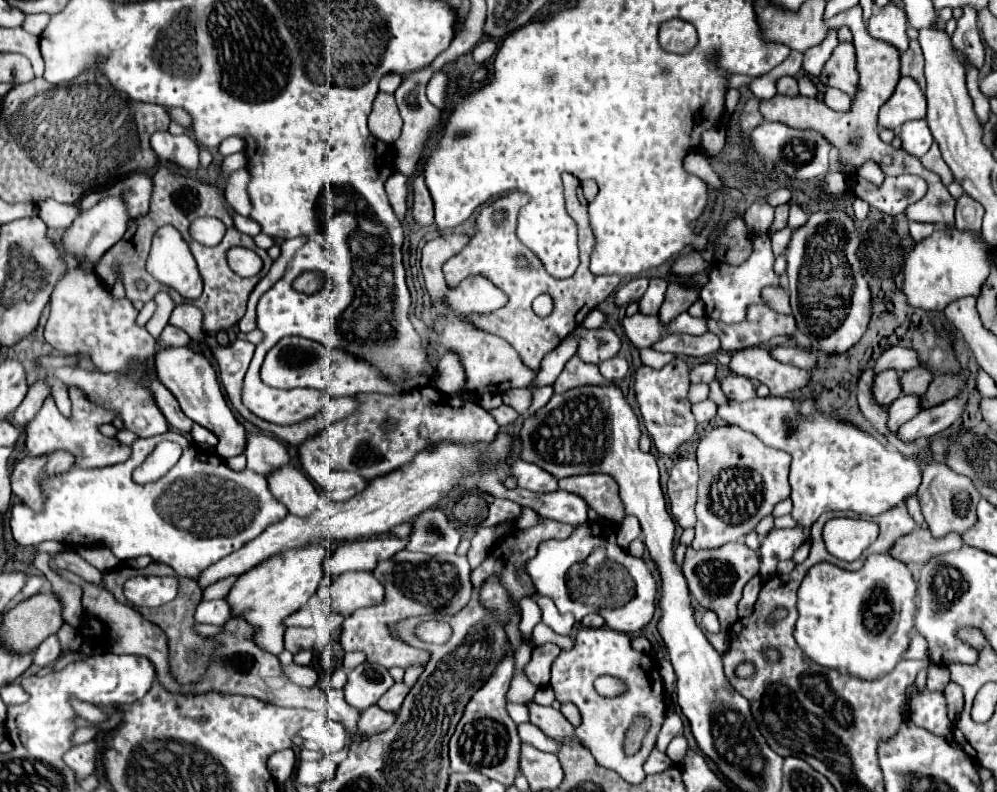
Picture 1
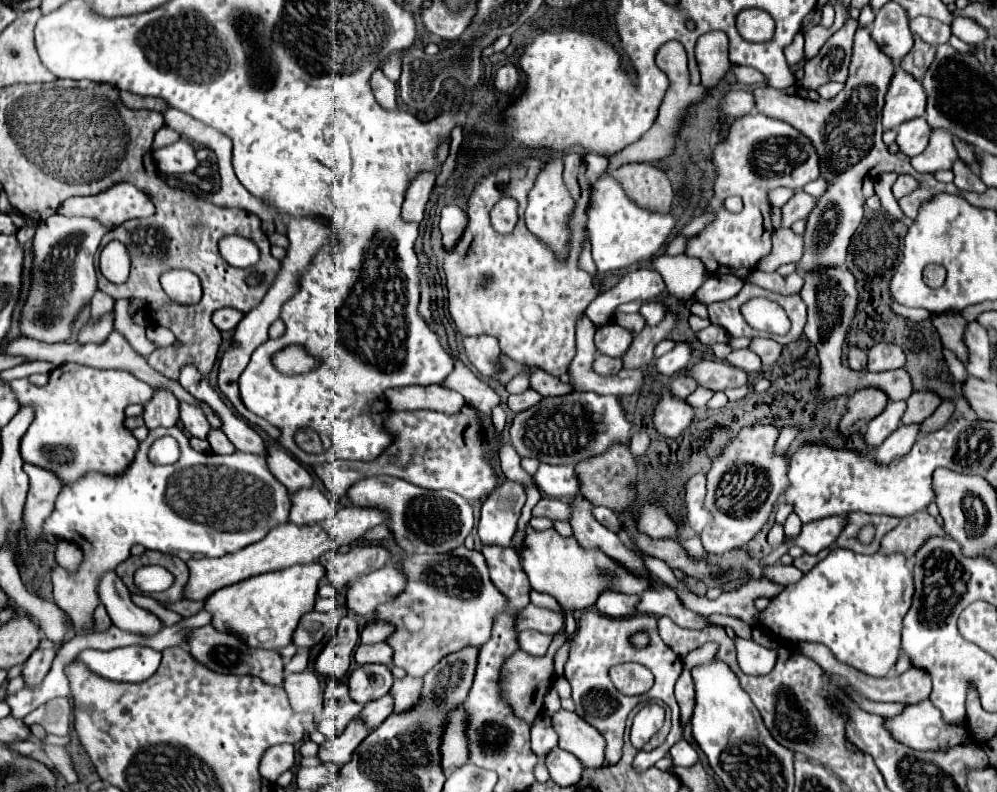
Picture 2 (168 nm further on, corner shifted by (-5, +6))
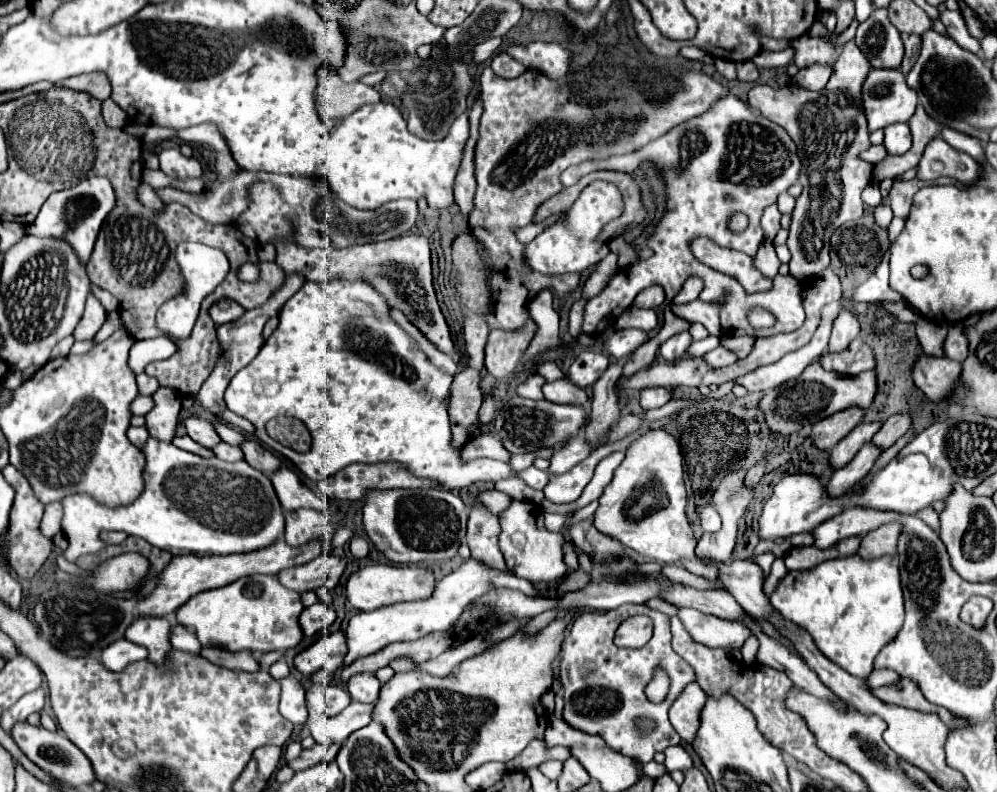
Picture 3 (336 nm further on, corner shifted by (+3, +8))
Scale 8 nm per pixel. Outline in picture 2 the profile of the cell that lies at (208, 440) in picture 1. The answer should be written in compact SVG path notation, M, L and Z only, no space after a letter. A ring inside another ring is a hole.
M212 429L210 435L208 435L208 443L212 445L212 451L214 453L222 453L222 455L230 455L236 451L236 447L228 441L228 437L220 431L220 429Z

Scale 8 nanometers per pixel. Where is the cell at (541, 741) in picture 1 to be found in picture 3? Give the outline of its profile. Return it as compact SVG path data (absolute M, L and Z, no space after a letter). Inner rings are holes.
M532 741L524 753L520 753L516 759L508 761L506 767L508 771L518 771L518 769L526 769L526 767L538 767L544 761L552 761L552 759L560 759L564 761L566 757L570 757L570 751L566 747L546 747L546 741Z

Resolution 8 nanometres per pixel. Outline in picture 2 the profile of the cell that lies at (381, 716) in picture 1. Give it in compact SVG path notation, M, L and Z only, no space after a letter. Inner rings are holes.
M354 719L348 723L348 727L344 729L344 733L340 733L336 739L328 739L324 745L320 745L318 751L318 759L322 763L334 763L338 767L342 767L346 761L350 761L354 749L362 743L362 739L366 739L366 735L370 733L370 729Z

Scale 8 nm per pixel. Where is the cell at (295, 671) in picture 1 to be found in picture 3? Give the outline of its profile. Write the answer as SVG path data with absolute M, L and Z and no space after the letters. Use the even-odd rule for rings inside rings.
M288 675L280 681L282 685L282 697L280 697L280 713L294 725L304 725L306 723L306 705L304 705L304 687L302 683L294 677Z

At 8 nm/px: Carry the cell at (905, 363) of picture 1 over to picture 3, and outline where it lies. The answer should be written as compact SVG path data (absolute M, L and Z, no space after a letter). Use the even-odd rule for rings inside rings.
M854 339L846 353L824 353L820 363L826 367L826 371L836 371L840 375L858 375L876 367L874 351L862 343L862 339Z

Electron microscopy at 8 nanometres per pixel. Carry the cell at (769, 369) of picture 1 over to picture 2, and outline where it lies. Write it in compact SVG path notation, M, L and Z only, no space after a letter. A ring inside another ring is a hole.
M738 349L738 351L732 351L732 353L726 357L726 361L728 361L730 365L734 365L734 367L746 371L746 373L754 373L754 371L758 371L758 369L762 367L760 357L754 355L750 349Z

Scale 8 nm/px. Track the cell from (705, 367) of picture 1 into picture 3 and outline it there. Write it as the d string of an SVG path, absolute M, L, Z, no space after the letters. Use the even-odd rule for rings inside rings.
M654 387L654 389L644 389L642 391L640 405L642 405L642 409L654 409L654 407L662 407L670 399L672 399L672 393L668 389Z

